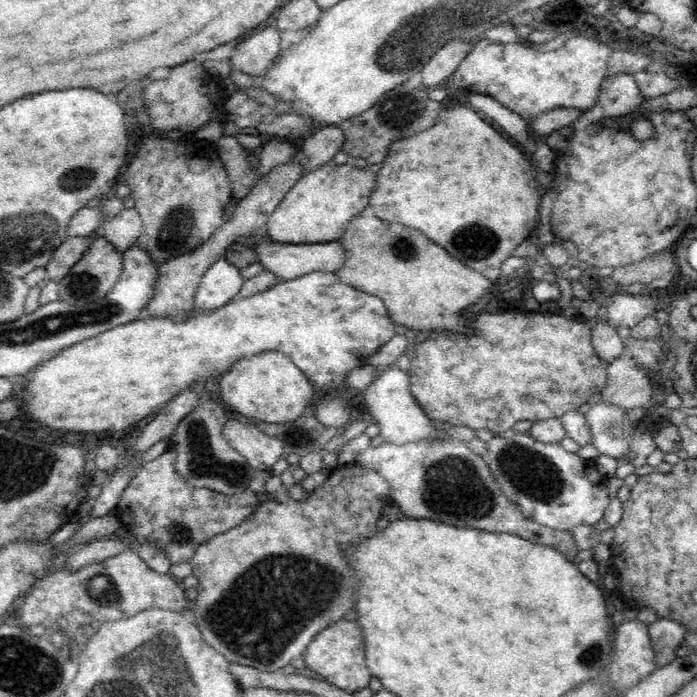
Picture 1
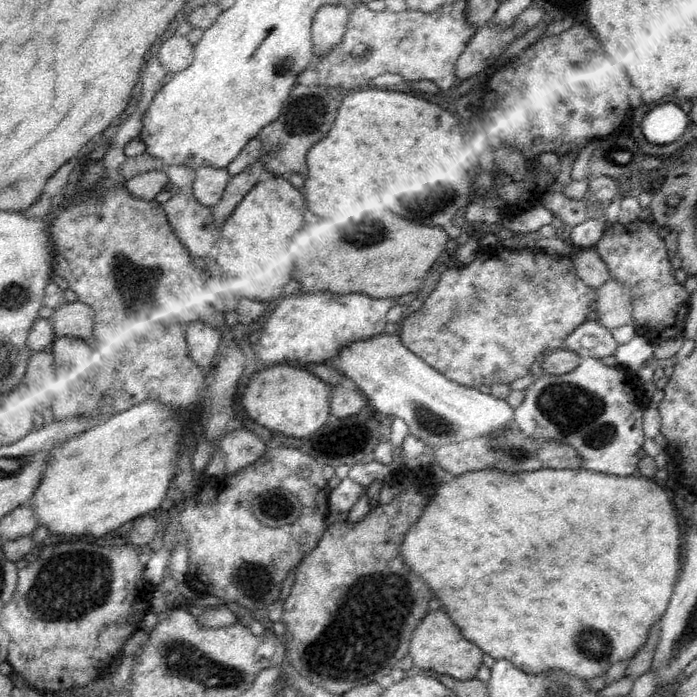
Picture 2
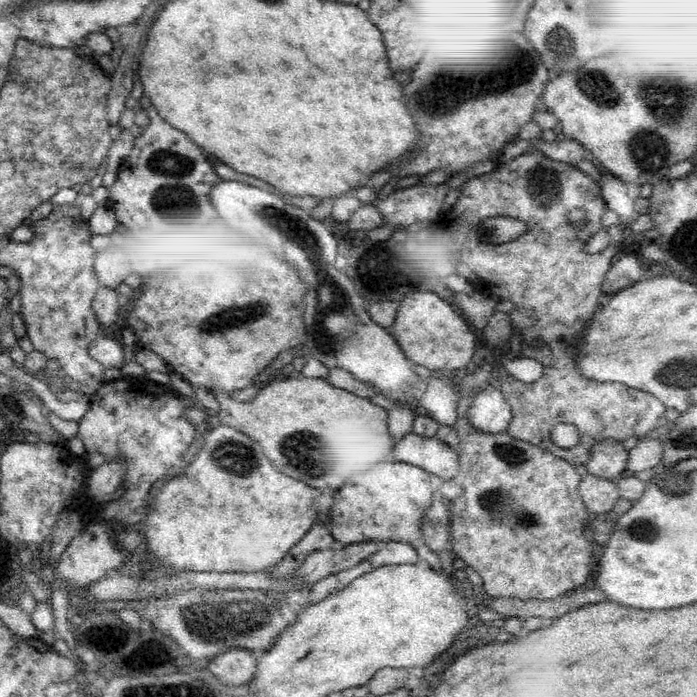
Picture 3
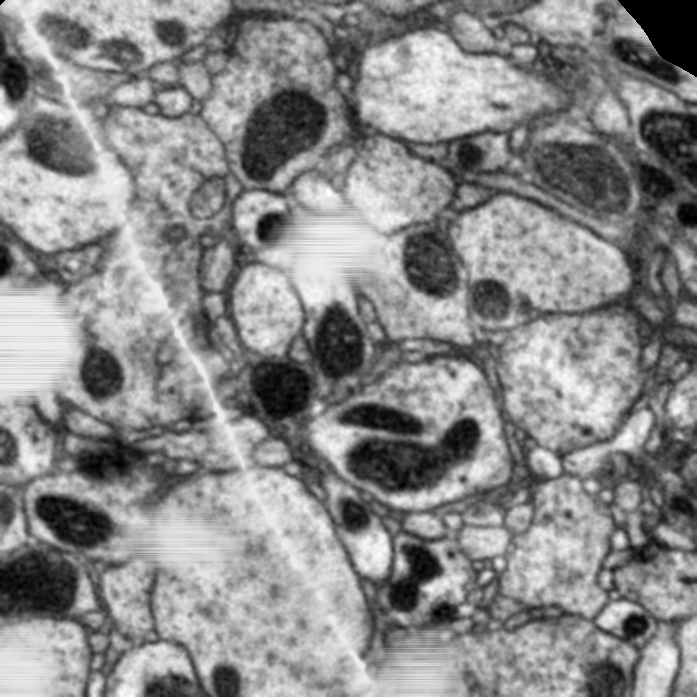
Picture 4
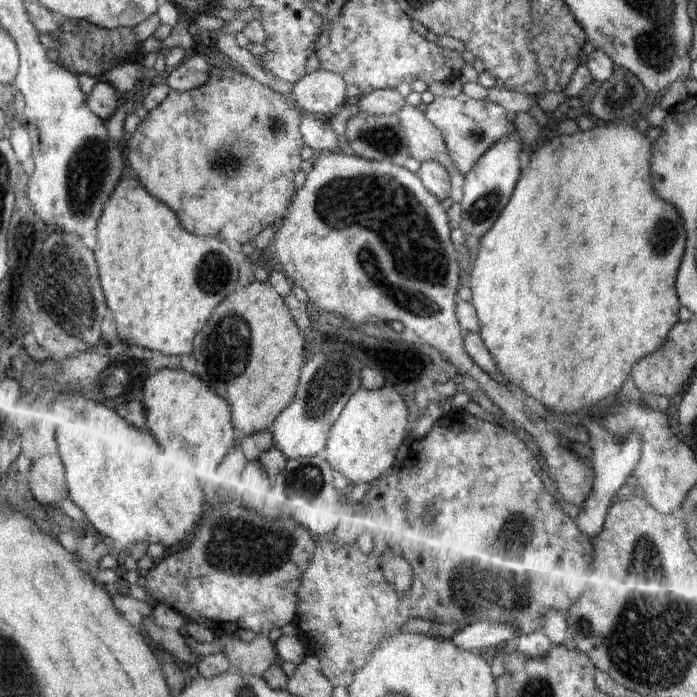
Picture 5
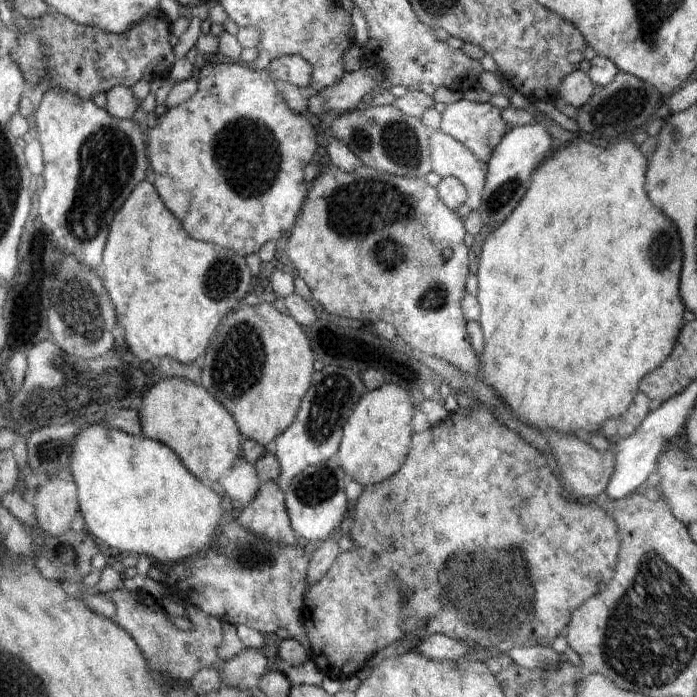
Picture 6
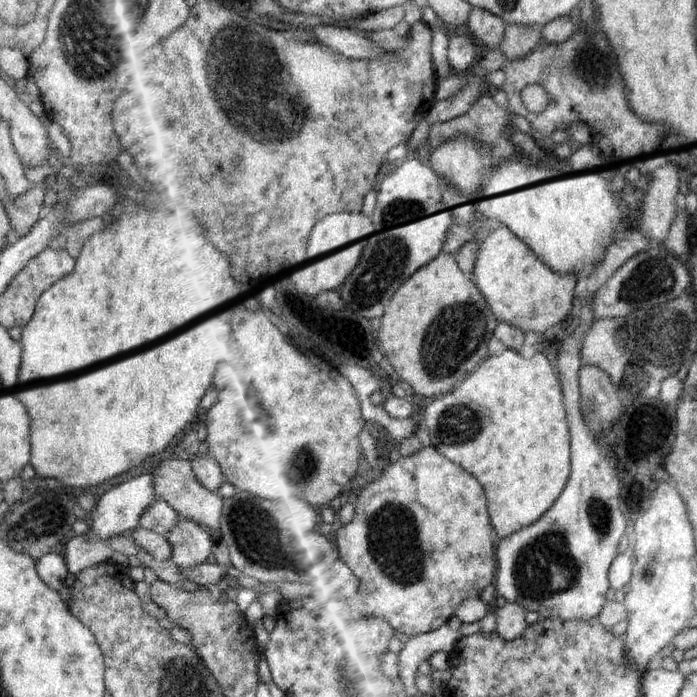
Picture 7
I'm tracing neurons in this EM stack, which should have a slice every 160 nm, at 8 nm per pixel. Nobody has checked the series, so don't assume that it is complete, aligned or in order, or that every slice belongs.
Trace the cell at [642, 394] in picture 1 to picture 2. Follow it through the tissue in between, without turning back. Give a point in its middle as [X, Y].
[614, 302]

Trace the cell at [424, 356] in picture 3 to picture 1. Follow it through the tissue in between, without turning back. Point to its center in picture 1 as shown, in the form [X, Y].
[266, 390]

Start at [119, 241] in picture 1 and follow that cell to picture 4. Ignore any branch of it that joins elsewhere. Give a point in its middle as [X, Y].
[193, 78]

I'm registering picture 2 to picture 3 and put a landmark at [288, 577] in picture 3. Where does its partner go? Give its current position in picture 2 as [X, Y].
[304, 119]

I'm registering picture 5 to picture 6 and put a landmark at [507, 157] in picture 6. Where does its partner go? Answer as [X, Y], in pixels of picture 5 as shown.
[501, 155]

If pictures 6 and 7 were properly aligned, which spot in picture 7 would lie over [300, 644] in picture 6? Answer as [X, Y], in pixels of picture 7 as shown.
[453, 71]

